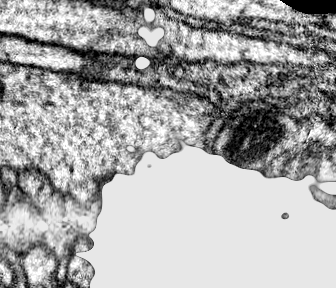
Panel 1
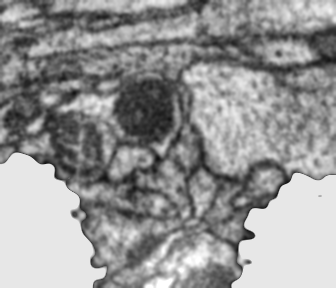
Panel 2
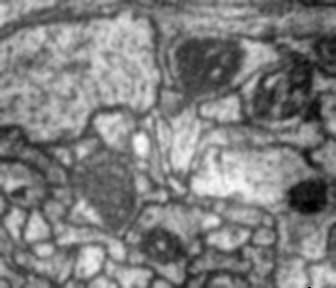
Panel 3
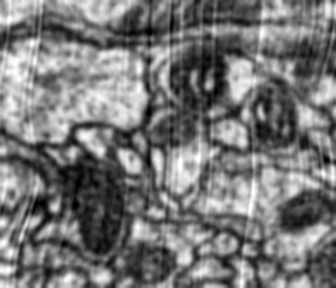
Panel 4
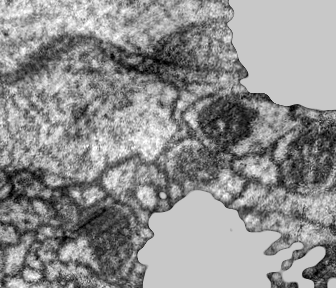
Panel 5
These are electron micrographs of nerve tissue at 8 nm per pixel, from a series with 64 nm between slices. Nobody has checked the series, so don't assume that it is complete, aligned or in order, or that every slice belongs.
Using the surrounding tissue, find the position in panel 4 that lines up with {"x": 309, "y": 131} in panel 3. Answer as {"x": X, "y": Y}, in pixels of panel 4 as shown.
{"x": 306, "y": 161}

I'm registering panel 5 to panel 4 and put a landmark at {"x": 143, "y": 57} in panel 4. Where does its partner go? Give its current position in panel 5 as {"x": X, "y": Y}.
{"x": 180, "y": 88}

